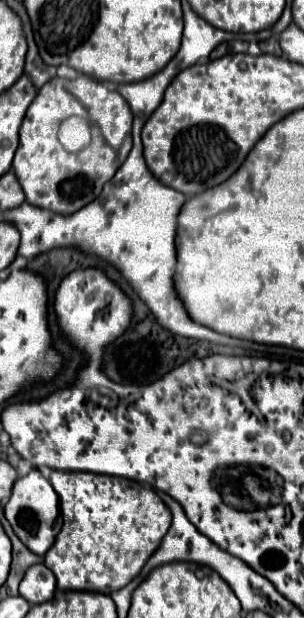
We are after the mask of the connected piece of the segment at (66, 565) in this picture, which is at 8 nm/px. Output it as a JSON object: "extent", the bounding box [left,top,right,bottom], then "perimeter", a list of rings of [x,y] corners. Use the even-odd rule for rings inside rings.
{"extent":[44,471,172,593],"perimeter":[[[52,471],[50,483],[60,497],[64,525],[54,545],[44,555],[44,565],[54,571],[62,591],[112,593],[128,585],[158,549],[172,515],[150,487],[140,487],[114,475],[86,471]]]}

